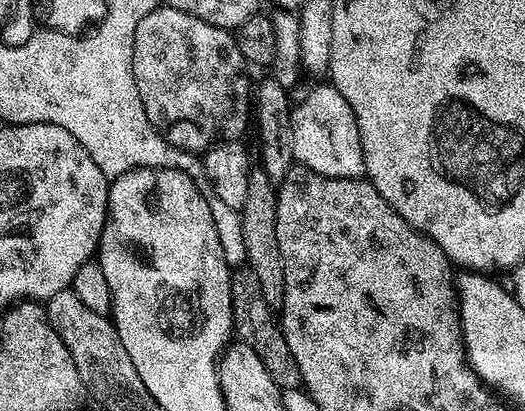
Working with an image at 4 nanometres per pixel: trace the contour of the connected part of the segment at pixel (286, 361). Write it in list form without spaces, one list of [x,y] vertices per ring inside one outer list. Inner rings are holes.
[[[247,264],[231,271],[232,283],[230,296],[232,297],[232,320],[234,334],[239,341],[245,342],[254,352],[258,352],[258,360],[262,360],[266,372],[270,372],[270,380],[285,391],[297,389],[301,385],[300,369],[292,359],[290,348],[286,344],[284,331],[274,317],[274,311],[266,304],[266,296],[262,296],[262,284],[258,284],[258,272]]]

